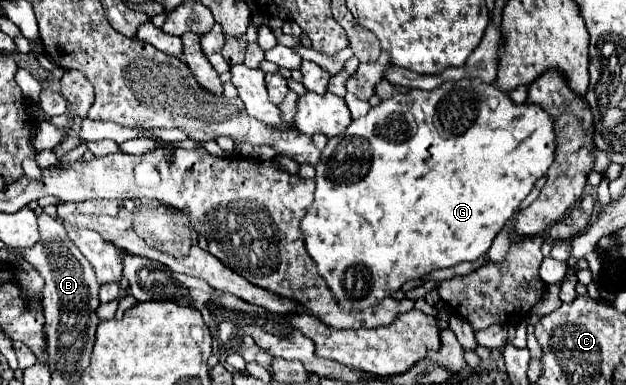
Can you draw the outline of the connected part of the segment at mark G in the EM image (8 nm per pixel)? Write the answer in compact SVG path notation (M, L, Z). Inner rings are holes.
M461 79L461 85L453 83L443 83L441 87L433 91L423 91L423 89L413 89L407 93L395 93L391 99L381 101L381 105L373 107L367 117L355 119L343 135L335 135L335 139L329 139L321 159L315 167L315 199L311 207L307 209L305 217L301 219L301 231L305 237L305 249L315 261L317 275L327 283L331 295L335 297L337 303L345 299L345 289L343 289L343 275L349 267L355 269L357 281L355 289L349 295L351 301L359 305L359 309L375 307L381 303L381 299L393 295L403 287L403 283L411 279L421 279L427 277L435 269L447 269L463 261L477 261L481 255L487 253L491 247L495 235L505 227L505 223L513 217L513 213L519 211L521 201L531 193L535 181L543 177L549 169L549 165L555 159L555 133L553 133L553 119L547 115L541 107L537 105L515 105L503 91L499 91L493 85L485 85L479 79ZM411 115L413 121L417 123L415 133L407 129L407 125L399 125L403 117Z

